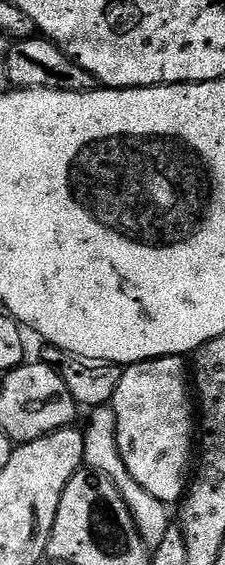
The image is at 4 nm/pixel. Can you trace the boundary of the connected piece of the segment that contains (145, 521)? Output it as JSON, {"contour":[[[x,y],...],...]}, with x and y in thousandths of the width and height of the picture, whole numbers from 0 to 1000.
{"contour":[[[498,717],[440,719],[391,727],[396,749],[369,754],[378,772],[378,814],[373,823],[400,832],[476,842],[529,864],[582,913],[600,920],[600,935],[618,949],[644,958],[644,965],[676,970],[720,961],[742,949],[742,935],[760,929],[751,917],[756,897],[729,888],[689,885],[671,871],[653,871],[604,851],[582,835],[564,835],[564,821],[547,821],[547,807],[529,800],[529,779],[520,777],[520,745]]]}

